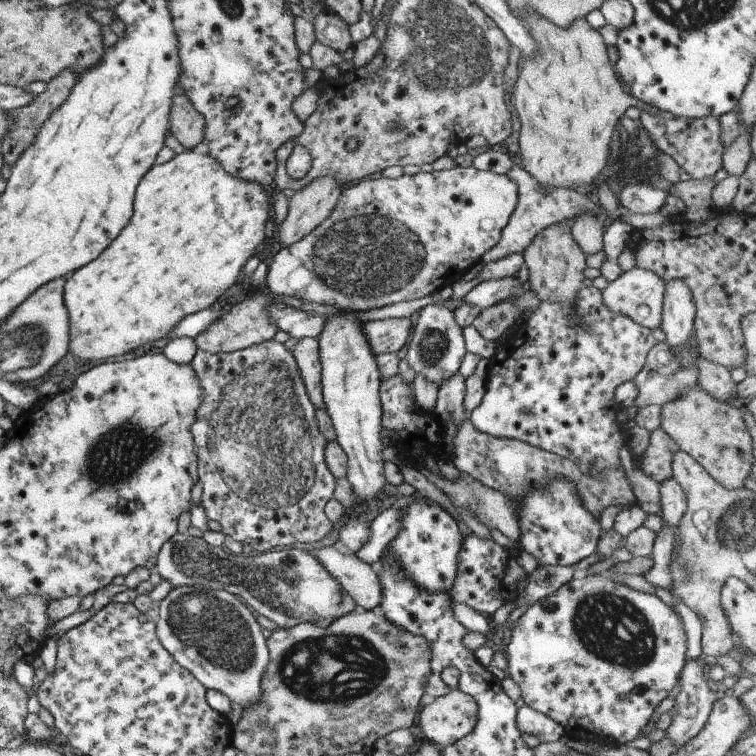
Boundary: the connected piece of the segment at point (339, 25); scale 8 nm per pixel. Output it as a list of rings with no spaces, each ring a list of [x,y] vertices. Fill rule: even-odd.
[[[318,7],[312,26],[314,27],[314,38],[317,38],[316,42],[329,49],[344,52],[353,45],[348,25],[329,10]]]

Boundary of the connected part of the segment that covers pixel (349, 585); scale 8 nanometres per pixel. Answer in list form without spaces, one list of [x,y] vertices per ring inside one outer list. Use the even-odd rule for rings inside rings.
[[[331,546],[312,550],[317,563],[341,586],[355,608],[369,611],[380,604],[380,585],[375,568],[354,555],[339,554]]]

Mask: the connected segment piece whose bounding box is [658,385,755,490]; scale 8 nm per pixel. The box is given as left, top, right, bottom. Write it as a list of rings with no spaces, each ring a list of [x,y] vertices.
[[[694,385],[683,389],[673,401],[660,406],[658,428],[675,442],[679,451],[691,456],[714,482],[725,489],[743,487],[744,478],[750,474],[755,461],[742,411],[733,404],[718,402]]]

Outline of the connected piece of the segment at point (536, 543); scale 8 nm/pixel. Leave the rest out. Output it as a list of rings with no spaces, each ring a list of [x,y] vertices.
[[[566,479],[550,481],[548,486],[541,491],[534,487],[528,489],[520,504],[517,514],[518,528],[520,529],[518,543],[521,551],[533,556],[538,566],[571,566],[595,552],[595,546],[600,538],[600,524],[581,507],[576,491]]]

